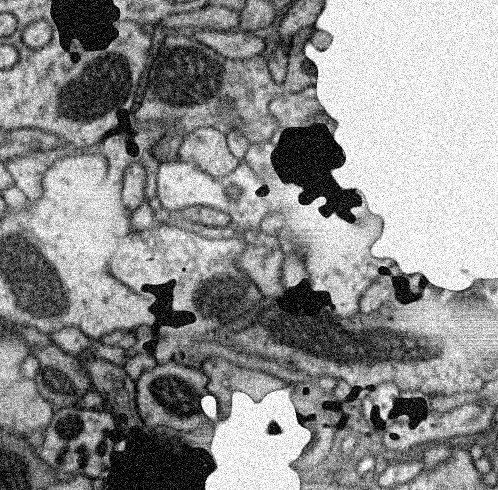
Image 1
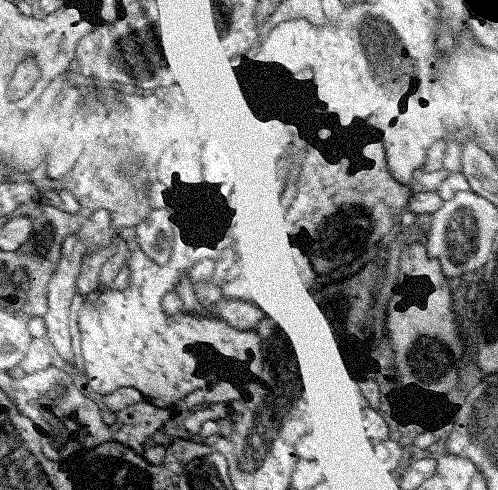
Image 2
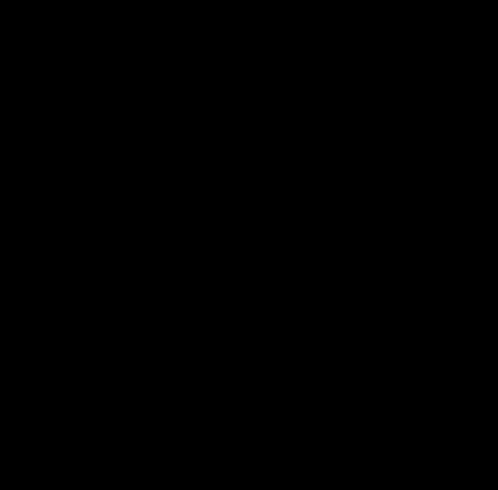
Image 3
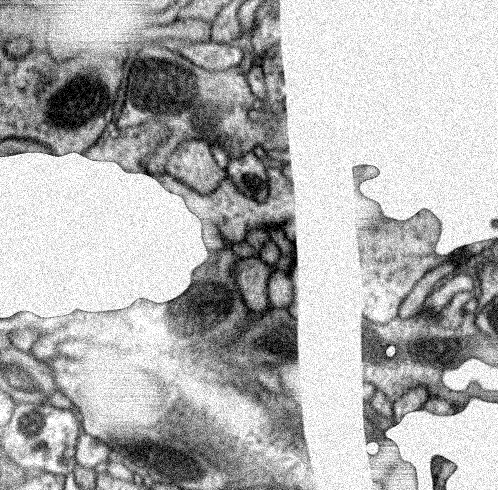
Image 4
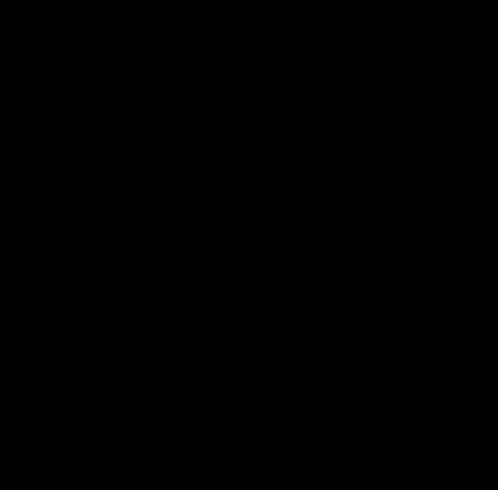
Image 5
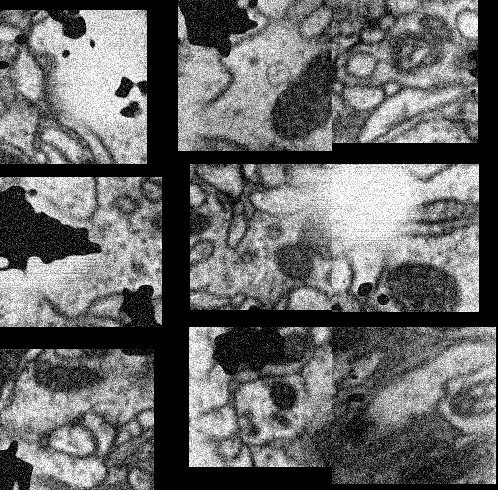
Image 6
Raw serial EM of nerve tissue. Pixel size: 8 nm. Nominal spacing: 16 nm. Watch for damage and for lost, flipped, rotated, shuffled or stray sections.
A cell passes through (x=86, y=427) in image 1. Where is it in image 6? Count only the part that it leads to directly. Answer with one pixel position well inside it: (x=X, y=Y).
(x=279, y=408)

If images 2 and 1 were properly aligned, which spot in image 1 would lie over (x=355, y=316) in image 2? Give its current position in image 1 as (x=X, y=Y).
(x=283, y=350)

